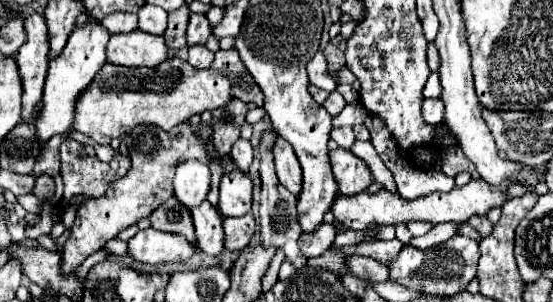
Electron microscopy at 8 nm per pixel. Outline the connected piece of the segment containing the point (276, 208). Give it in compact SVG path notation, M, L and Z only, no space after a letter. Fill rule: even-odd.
M267 129L263 135L261 135L261 141L259 141L259 153L261 153L261 167L259 167L259 173L261 173L261 209L259 209L259 219L261 219L261 243L265 247L273 245L273 247L283 247L285 251L285 259L291 261L295 267L303 267L307 263L307 257L303 257L299 253L299 247L297 247L297 239L301 235L301 227L299 227L299 221L297 221L297 197L291 195L279 181L277 181L277 175L275 175L275 169L273 169L273 141L277 141L277 131L275 129Z

